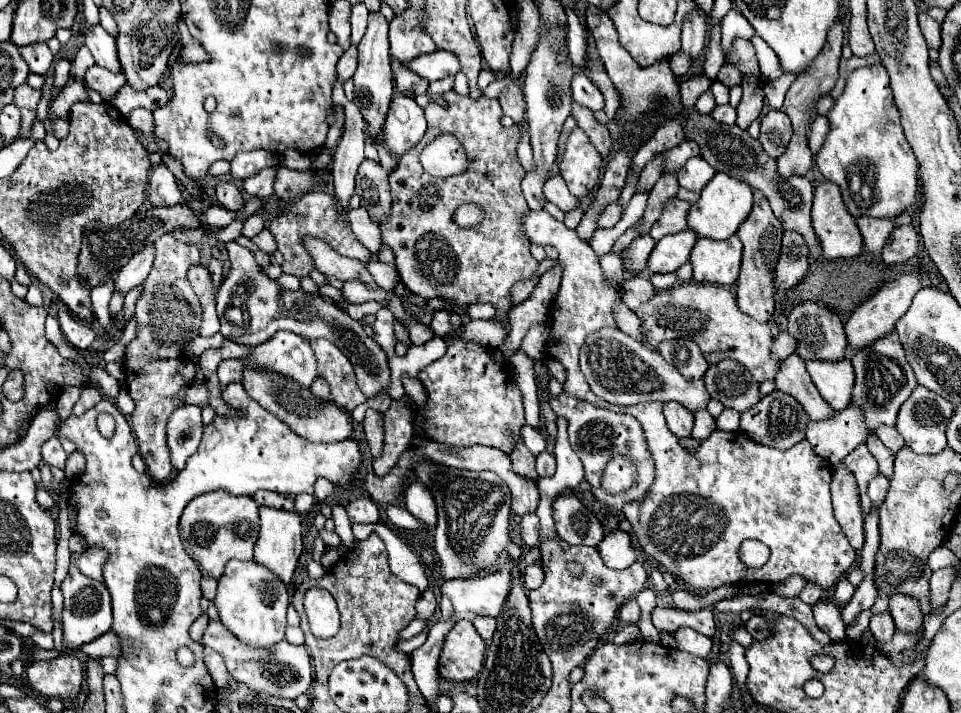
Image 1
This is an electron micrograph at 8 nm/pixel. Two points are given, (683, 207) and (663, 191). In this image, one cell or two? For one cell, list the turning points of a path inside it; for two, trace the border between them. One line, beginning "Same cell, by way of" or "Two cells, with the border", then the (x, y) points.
Two cells, with the border (649, 235), (651, 227), (660, 219), (665, 203), (668, 202), (668, 200), (677, 197)

